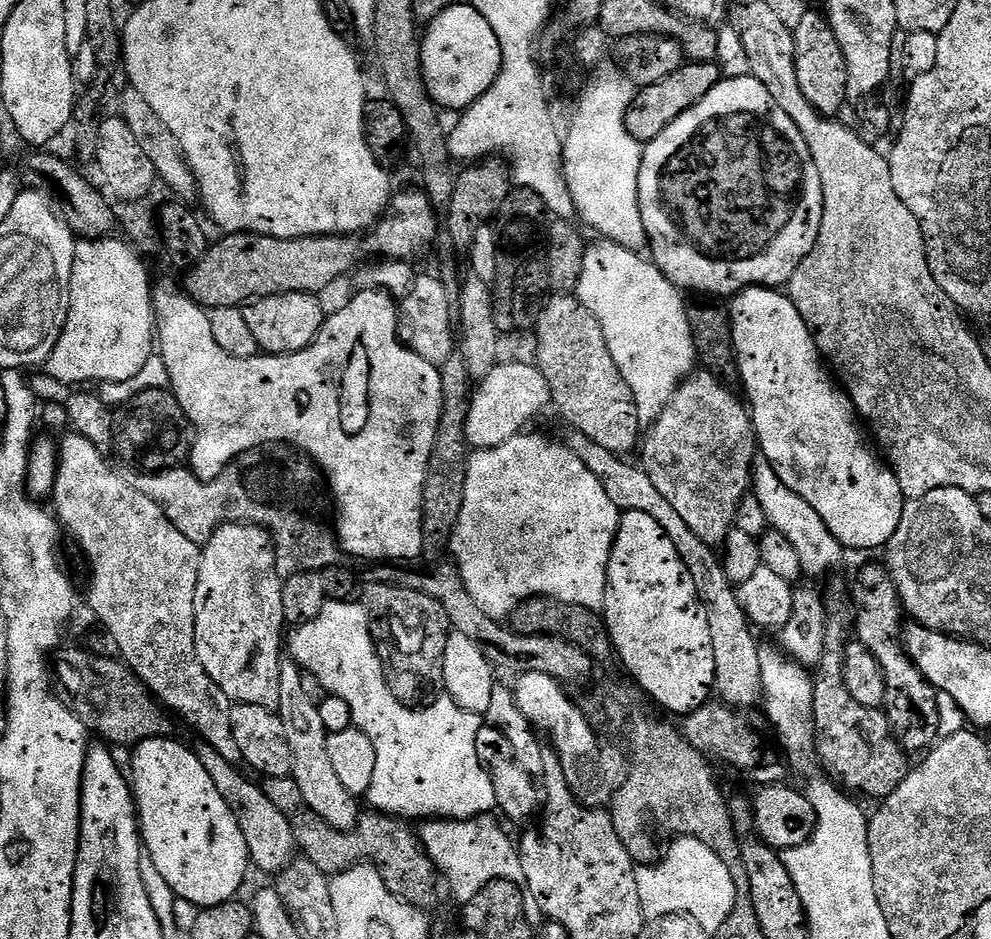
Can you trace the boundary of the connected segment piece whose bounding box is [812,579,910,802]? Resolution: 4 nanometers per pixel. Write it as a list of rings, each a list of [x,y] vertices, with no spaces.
[[[831,580],[827,581],[828,589],[822,592],[826,617],[824,652],[820,655],[820,673],[815,673],[812,690],[812,709],[816,719],[814,756],[820,759],[821,766],[825,768],[821,769],[844,792],[857,797],[869,796],[875,802],[882,802],[890,793],[898,790],[908,776],[909,757],[900,747],[887,715],[879,708],[860,706],[844,685],[845,649],[854,628],[854,604],[850,599],[849,585],[844,585],[840,580]]]

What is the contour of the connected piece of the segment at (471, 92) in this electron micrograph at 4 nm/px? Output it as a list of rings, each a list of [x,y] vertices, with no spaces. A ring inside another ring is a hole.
[[[462,2],[458,6],[450,6],[442,10],[442,14],[438,14],[433,20],[427,21],[420,44],[422,74],[425,78],[426,90],[441,109],[463,110],[474,102],[478,102],[478,98],[482,98],[482,94],[486,94],[494,86],[500,73],[502,50],[498,38],[490,22],[486,22],[486,18],[482,18],[482,14],[471,3]]]

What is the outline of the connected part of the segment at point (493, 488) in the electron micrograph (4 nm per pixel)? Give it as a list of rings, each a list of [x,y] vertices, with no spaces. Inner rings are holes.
[[[521,434],[512,440],[507,440],[500,447],[487,451],[476,450],[469,455],[468,473],[466,474],[466,490],[464,491],[464,505],[456,532],[450,541],[451,551],[456,551],[454,563],[459,568],[466,590],[470,590],[470,598],[482,606],[482,614],[490,614],[490,618],[503,621],[511,617],[516,608],[533,598],[547,598],[562,604],[582,606],[591,612],[600,612],[604,607],[606,590],[608,589],[608,563],[612,557],[612,543],[616,541],[616,531],[620,529],[622,510],[606,494],[604,484],[584,465],[583,456],[572,452],[564,444],[555,444],[544,436],[528,436]]]

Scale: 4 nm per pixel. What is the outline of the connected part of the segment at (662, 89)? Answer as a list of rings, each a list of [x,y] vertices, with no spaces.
[[[685,62],[678,70],[674,70],[674,74],[670,74],[670,78],[640,88],[632,99],[632,105],[626,110],[624,125],[626,130],[630,130],[630,138],[634,138],[642,146],[649,144],[654,138],[658,138],[658,134],[662,134],[662,130],[666,130],[666,126],[670,126],[670,122],[674,122],[674,118],[686,114],[686,110],[706,98],[706,94],[710,94],[710,90],[714,90],[714,86],[719,84],[721,79],[720,66],[715,62]]]

